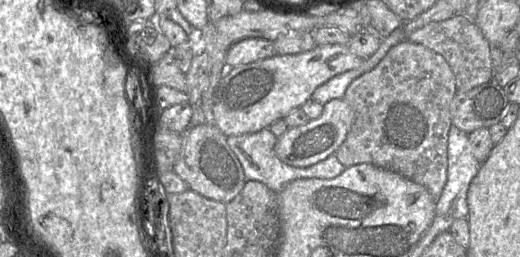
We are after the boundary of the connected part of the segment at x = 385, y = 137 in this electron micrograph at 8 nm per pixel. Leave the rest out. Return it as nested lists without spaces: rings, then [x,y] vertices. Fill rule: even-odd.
[[[407,39],[399,42],[398,44],[390,48],[385,57],[379,62],[379,64],[373,70],[355,79],[346,89],[343,99],[348,103],[348,105],[353,110],[354,121],[344,142],[334,153],[336,155],[336,158],[346,168],[353,165],[367,163],[378,168],[399,173],[402,176],[424,186],[429,191],[433,199],[437,202],[443,192],[444,186],[447,181],[448,133],[450,130],[450,126],[452,125],[450,116],[450,105],[455,93],[456,86],[454,74],[446,60],[440,54],[434,52],[433,50],[427,48],[424,45],[409,42]]]

